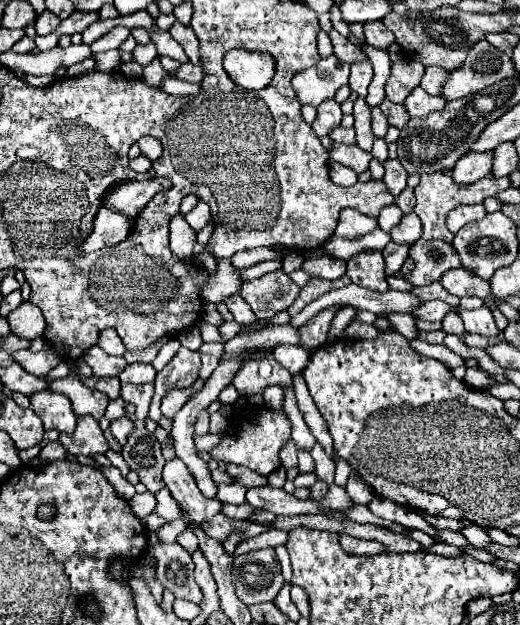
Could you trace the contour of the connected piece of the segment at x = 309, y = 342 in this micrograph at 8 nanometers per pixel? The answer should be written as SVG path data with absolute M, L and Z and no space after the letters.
M333 305L329 309L323 309L319 315L315 315L307 325L303 325L299 329L301 333L301 345L307 349L307 351L315 351L315 347L321 347L325 341L327 341L327 331L329 331L329 325L335 317L335 313L345 307L345 305Z

